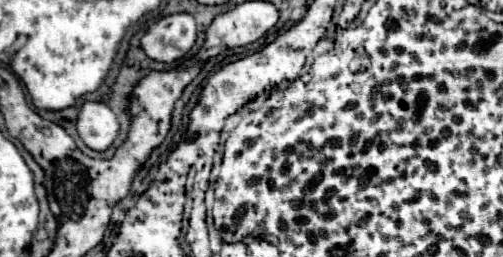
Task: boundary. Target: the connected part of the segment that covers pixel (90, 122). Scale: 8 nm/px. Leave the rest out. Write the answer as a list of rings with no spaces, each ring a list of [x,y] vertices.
[[[85,102],[79,112],[77,132],[91,150],[105,152],[119,136],[119,120],[107,104]]]

